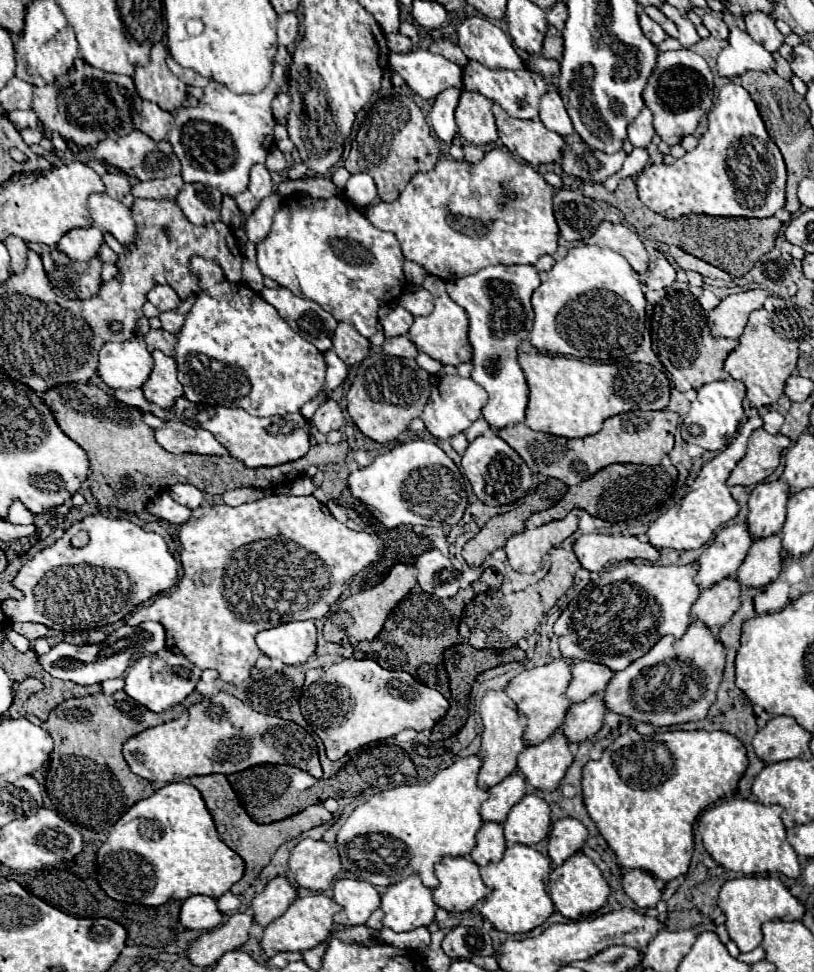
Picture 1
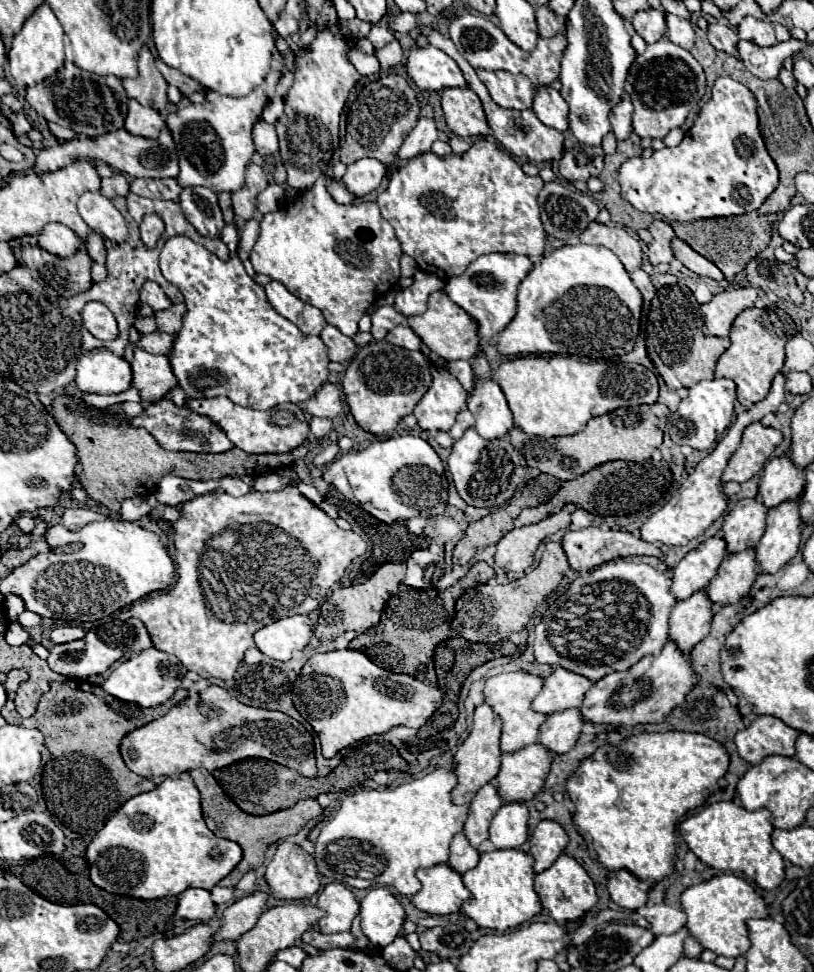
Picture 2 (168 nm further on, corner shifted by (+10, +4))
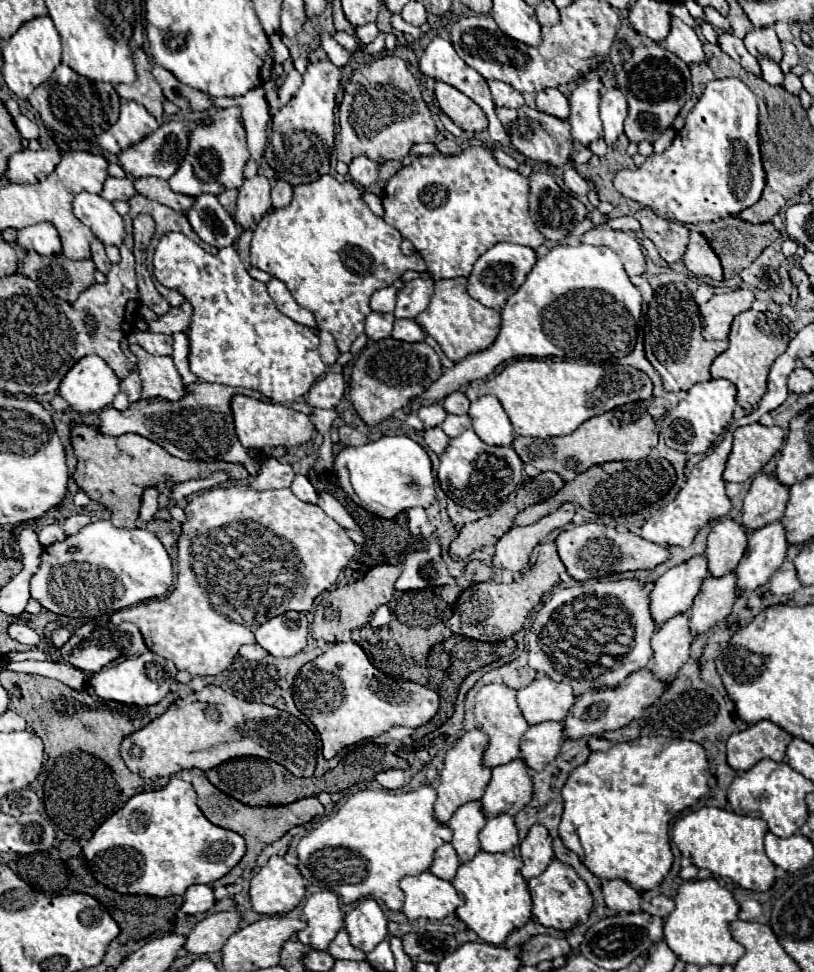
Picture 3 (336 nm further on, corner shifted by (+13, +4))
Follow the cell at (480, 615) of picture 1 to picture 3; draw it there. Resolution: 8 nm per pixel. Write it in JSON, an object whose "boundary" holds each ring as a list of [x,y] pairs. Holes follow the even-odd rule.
{"boundary":[[[554,542],[540,544],[536,562],[512,584],[498,584],[494,580],[488,580],[488,582],[480,582],[480,584],[466,588],[456,600],[454,614],[446,622],[446,626],[454,634],[462,634],[472,640],[482,640],[482,642],[506,640],[524,626],[524,620],[530,614],[530,610],[542,600],[546,592],[552,590],[554,584],[562,580],[564,572],[566,568],[556,552],[556,544]]]}

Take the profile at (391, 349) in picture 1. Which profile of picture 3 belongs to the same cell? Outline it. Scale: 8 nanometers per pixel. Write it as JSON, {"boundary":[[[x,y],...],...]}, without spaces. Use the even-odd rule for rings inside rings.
{"boundary":[[[396,320],[392,336],[402,342],[422,342],[426,332],[416,324],[416,320]]]}

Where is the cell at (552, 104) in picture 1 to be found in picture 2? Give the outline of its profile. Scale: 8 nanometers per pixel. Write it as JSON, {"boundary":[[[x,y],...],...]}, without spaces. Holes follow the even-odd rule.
{"boundary":[[[539,86],[537,88],[531,110],[535,112],[535,116],[545,126],[551,126],[551,128],[555,128],[559,132],[565,132],[569,128],[569,124],[567,124],[569,106],[561,98],[561,94],[551,86]]]}

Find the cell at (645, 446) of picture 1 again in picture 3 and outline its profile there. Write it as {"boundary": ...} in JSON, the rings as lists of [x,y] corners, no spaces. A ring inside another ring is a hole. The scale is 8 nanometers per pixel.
{"boundary":[[[656,398],[660,402],[650,404],[650,400],[632,402],[632,404],[624,404],[618,406],[610,412],[604,412],[600,416],[594,416],[590,420],[586,420],[578,430],[574,430],[568,436],[558,436],[552,438],[550,444],[546,442],[538,442],[532,438],[524,438],[518,436],[514,440],[514,450],[516,454],[522,458],[522,462],[536,466],[538,470],[546,472],[552,470],[556,474],[560,474],[560,478],[564,482],[574,480],[578,474],[586,472],[590,466],[596,464],[604,464],[610,461],[641,461],[650,454],[650,450],[658,443],[658,428],[654,418],[648,414],[647,406],[642,402],[648,402],[648,406],[661,406],[665,407],[663,398]]]}

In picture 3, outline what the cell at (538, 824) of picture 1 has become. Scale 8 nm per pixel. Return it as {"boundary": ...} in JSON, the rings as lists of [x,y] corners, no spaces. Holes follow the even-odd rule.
{"boundary":[[[500,814],[496,818],[488,818],[486,826],[478,834],[480,848],[490,854],[510,852],[518,844],[518,830],[514,818],[508,814]]]}

